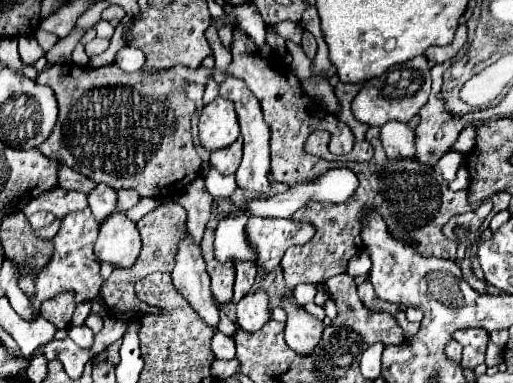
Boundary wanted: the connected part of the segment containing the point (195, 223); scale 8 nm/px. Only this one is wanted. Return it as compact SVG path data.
M196 177L190 185L186 185L176 197L174 201L180 203L186 213L188 213L188 221L186 221L186 227L188 231L192 233L192 239L196 243L202 241L202 235L204 235L204 229L206 229L206 223L210 219L210 209L212 209L212 195L206 193L204 189L204 179L202 177Z

